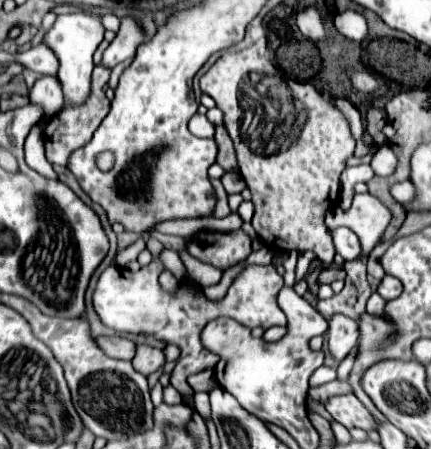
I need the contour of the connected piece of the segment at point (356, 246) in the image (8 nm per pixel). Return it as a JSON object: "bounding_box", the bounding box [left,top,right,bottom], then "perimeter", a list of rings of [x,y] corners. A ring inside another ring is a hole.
{"bounding_box":[334,227,362,261],"perimeter":[[[348,227],[334,229],[334,245],[336,245],[336,251],[344,257],[344,261],[354,261],[362,253],[362,245],[358,237]]]}

